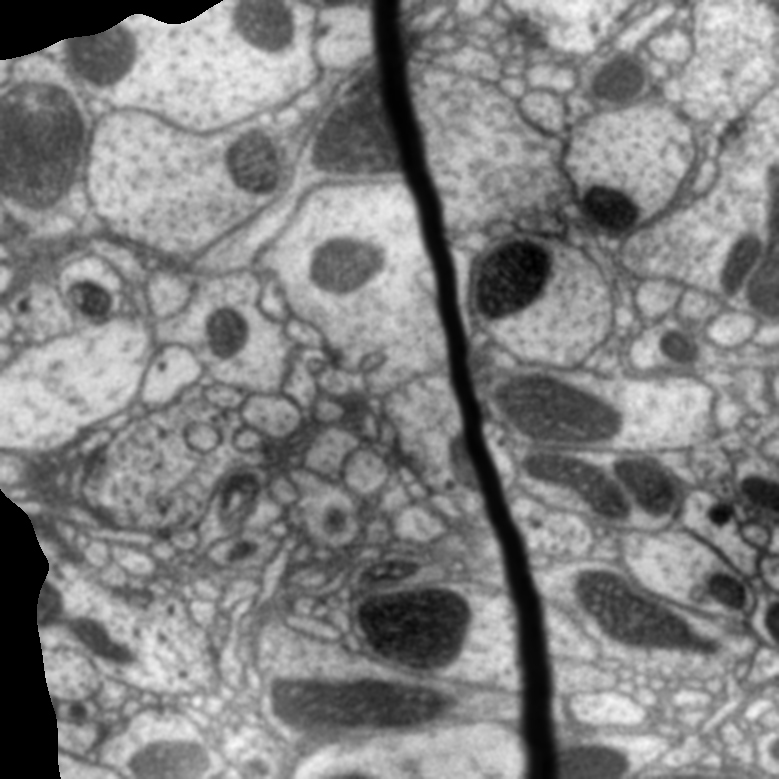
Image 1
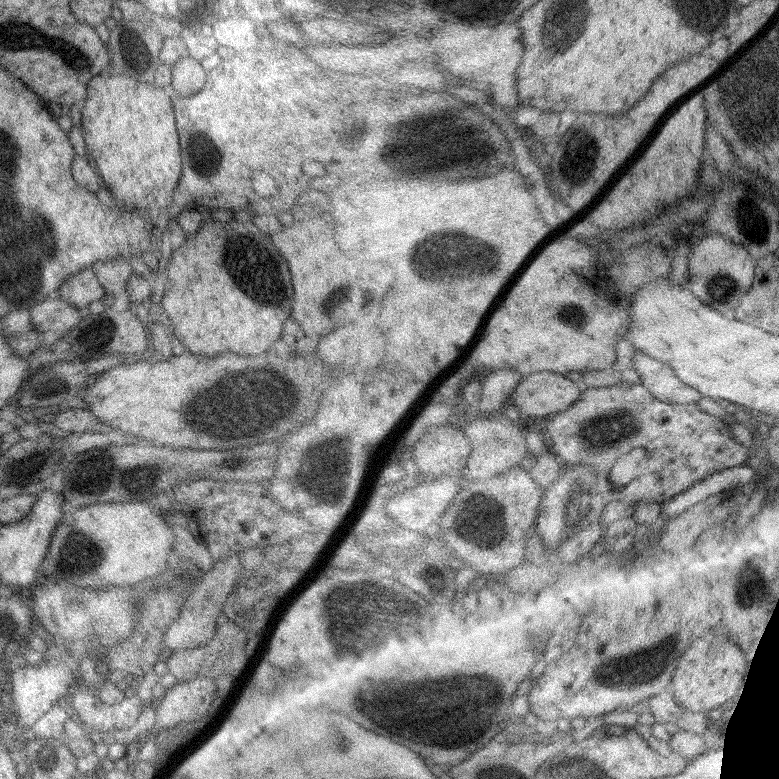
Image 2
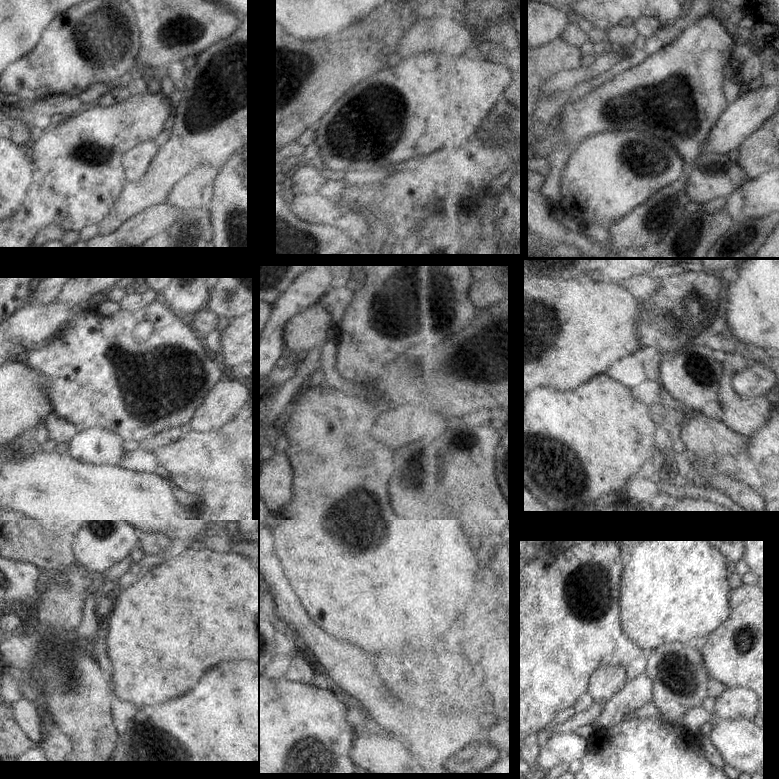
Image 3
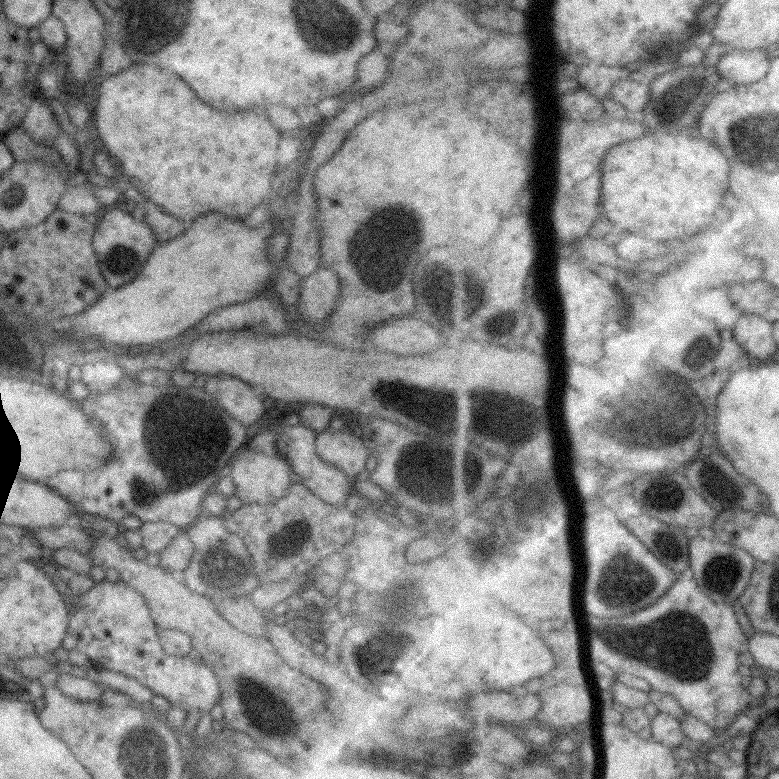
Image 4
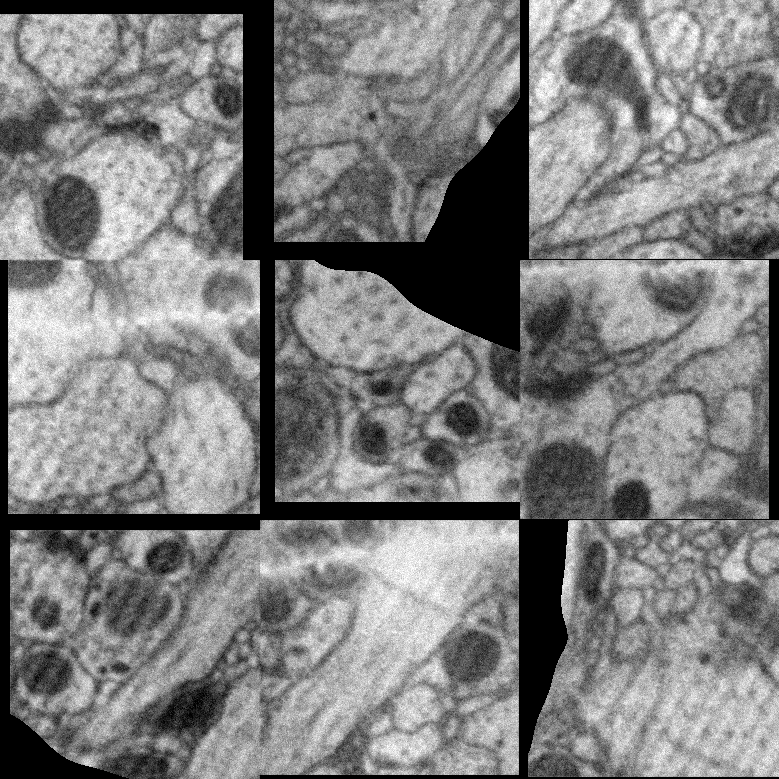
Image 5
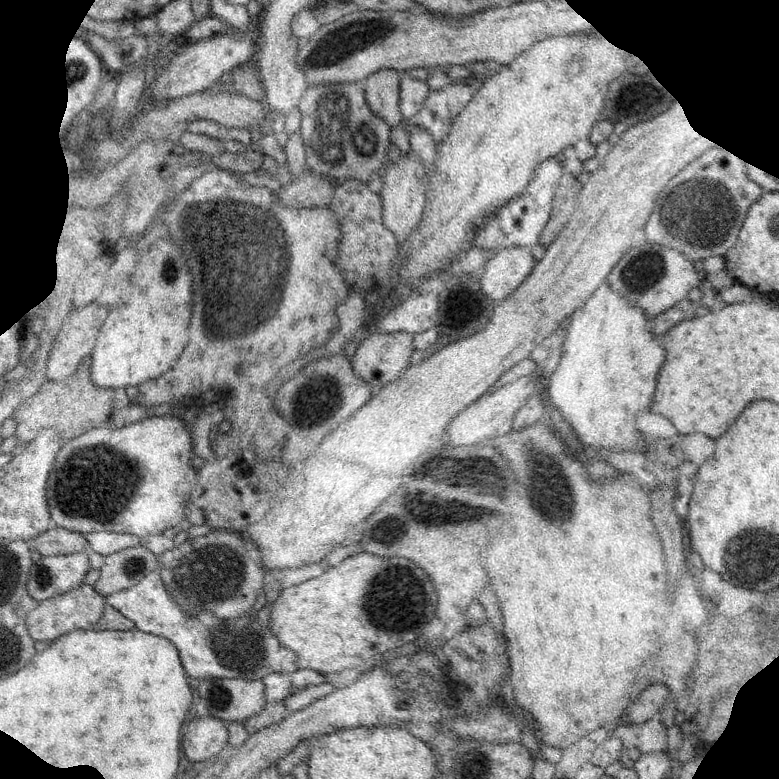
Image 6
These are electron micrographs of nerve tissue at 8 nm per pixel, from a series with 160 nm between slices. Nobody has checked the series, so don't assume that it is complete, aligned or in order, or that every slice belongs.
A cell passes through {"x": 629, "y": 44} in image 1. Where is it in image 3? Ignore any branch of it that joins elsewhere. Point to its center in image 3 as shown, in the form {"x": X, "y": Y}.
{"x": 750, "y": 749}

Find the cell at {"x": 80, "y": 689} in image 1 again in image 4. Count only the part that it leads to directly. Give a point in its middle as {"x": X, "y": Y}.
{"x": 17, "y": 610}

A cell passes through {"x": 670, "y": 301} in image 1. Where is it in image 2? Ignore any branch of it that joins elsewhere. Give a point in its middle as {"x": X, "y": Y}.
{"x": 113, "y": 276}

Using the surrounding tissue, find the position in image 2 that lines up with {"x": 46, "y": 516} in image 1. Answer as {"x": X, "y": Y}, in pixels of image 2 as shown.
{"x": 762, "y": 478}

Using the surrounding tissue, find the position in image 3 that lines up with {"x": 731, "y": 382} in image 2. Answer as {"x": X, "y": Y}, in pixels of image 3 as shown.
{"x": 60, "y": 462}

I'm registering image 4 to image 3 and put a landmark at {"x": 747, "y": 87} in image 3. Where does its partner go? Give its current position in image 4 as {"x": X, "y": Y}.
{"x": 762, "y": 662}

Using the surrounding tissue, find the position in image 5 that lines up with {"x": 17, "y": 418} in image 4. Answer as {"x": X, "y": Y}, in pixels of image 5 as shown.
{"x": 244, "y": 735}

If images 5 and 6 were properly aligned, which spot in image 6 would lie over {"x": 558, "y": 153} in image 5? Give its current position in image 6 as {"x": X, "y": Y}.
{"x": 532, "y": 107}

